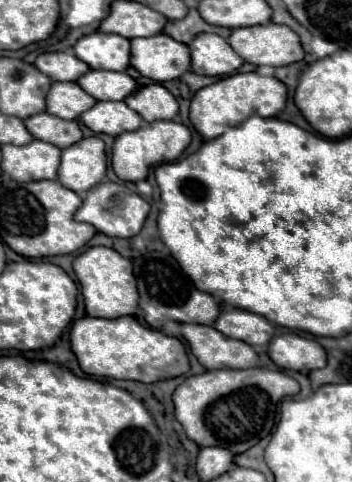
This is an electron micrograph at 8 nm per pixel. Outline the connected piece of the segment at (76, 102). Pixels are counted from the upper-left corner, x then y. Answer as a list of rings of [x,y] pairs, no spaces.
[[[77,82],[71,84],[51,84],[47,94],[47,112],[63,120],[77,120],[87,108],[95,104],[95,98],[89,96]]]

